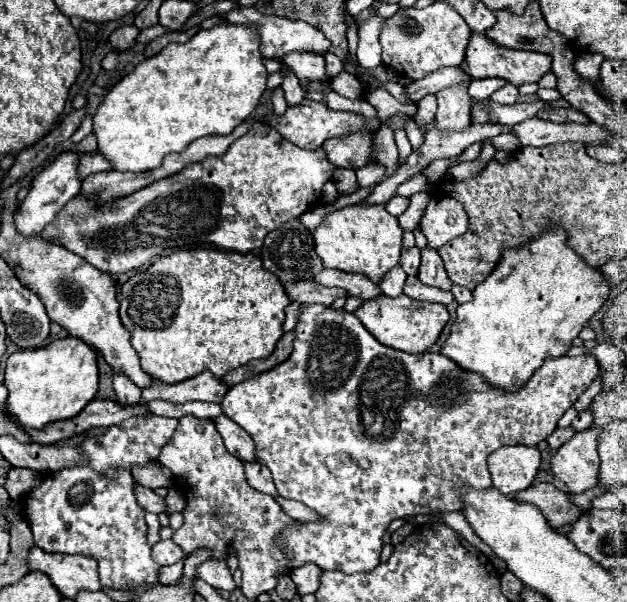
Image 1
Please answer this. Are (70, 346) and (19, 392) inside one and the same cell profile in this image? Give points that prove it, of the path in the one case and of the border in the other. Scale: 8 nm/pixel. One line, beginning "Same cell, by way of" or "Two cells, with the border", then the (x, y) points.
Same cell, by way of (41, 380)

